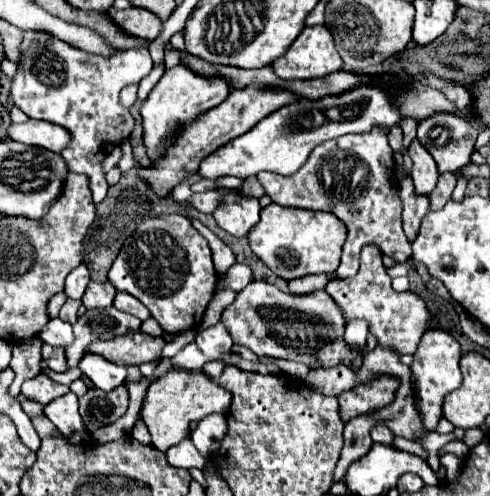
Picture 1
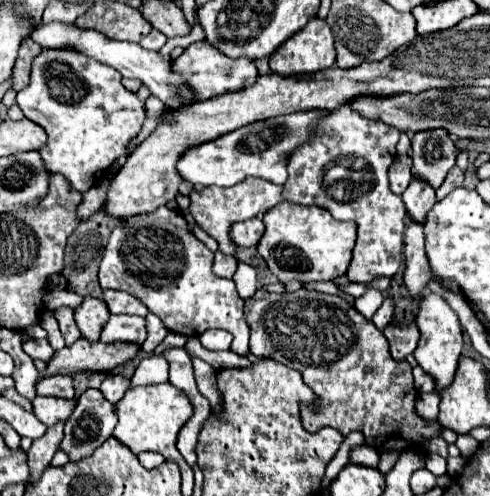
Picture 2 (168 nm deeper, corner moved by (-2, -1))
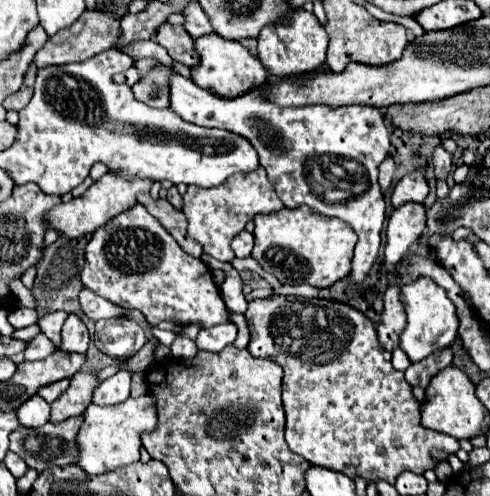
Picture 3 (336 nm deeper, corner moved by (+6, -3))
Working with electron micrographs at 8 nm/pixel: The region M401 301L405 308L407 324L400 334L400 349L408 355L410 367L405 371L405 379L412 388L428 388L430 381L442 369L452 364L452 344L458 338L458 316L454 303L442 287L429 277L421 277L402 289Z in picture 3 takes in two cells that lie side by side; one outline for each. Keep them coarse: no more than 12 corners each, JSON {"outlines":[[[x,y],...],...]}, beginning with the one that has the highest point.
{"outlines":[[[421,277],[402,289],[400,349],[411,363],[458,338],[454,303]],[[451,347],[405,371],[412,388],[425,390],[439,371],[452,364]]]}

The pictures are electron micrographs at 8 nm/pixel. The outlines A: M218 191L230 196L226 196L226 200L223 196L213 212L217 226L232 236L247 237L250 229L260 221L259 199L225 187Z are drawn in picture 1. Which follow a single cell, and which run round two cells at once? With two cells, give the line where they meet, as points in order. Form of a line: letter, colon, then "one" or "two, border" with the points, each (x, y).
A: one

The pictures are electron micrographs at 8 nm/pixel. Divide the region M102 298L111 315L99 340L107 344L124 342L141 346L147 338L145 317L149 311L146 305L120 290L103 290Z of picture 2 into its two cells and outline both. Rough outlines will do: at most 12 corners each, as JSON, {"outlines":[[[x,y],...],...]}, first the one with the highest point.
{"outlines":[[[103,290],[111,314],[146,317],[144,303],[120,290]],[[111,314],[99,340],[141,346],[145,317]]]}

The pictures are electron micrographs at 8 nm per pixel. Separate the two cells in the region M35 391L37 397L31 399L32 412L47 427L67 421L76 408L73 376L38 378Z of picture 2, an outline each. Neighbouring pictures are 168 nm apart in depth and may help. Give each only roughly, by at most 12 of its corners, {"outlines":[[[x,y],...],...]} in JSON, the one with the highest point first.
{"outlines":[[[73,376],[38,378],[37,396],[75,399]],[[37,396],[32,412],[47,427],[65,422],[77,400]]]}

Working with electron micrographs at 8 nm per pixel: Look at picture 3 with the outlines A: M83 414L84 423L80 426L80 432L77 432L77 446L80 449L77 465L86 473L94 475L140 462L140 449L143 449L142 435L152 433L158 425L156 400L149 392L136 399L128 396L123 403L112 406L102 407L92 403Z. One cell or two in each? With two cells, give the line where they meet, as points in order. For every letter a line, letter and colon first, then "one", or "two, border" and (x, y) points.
A: one

